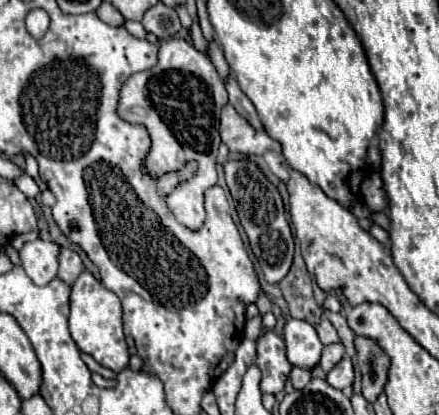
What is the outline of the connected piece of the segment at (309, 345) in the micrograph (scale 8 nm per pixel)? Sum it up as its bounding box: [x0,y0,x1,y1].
[285,318,323,370]

